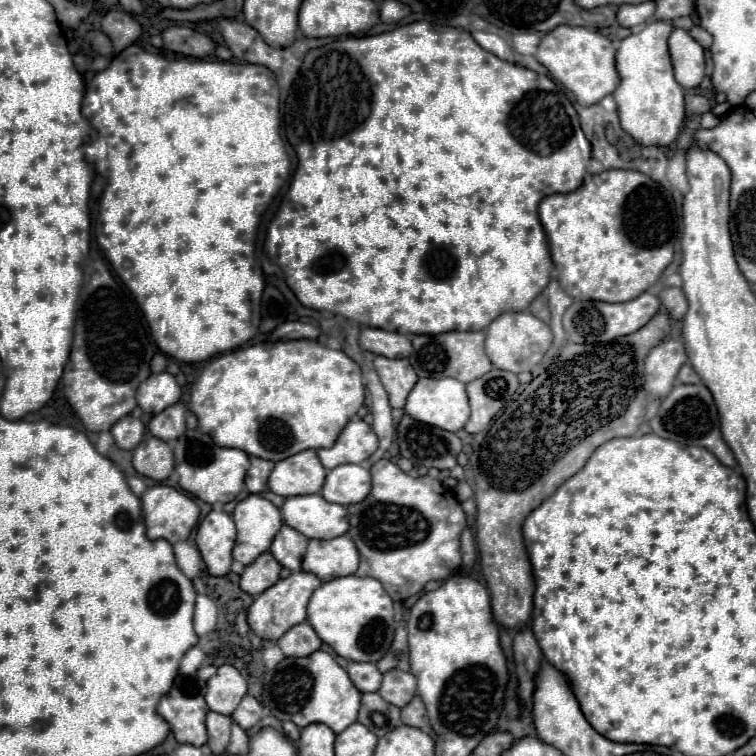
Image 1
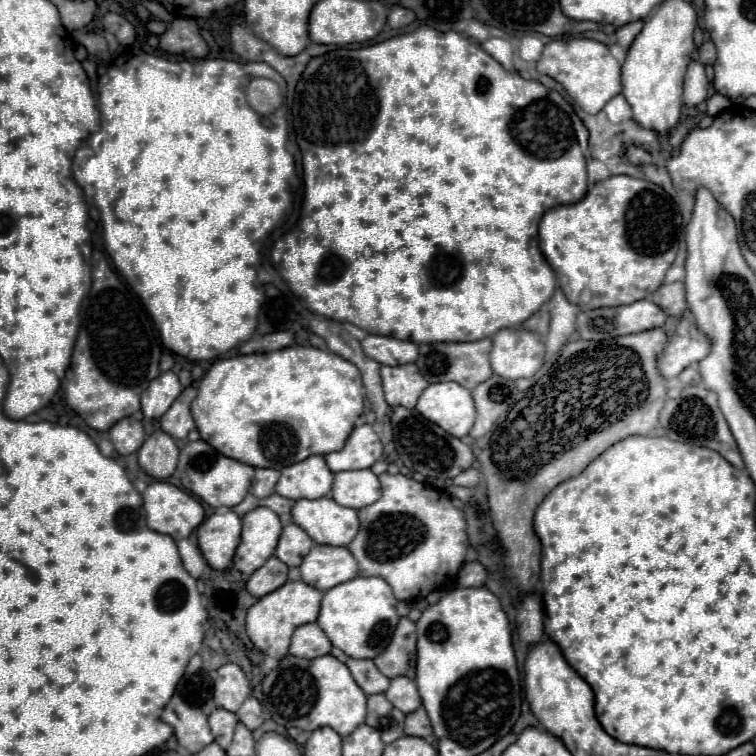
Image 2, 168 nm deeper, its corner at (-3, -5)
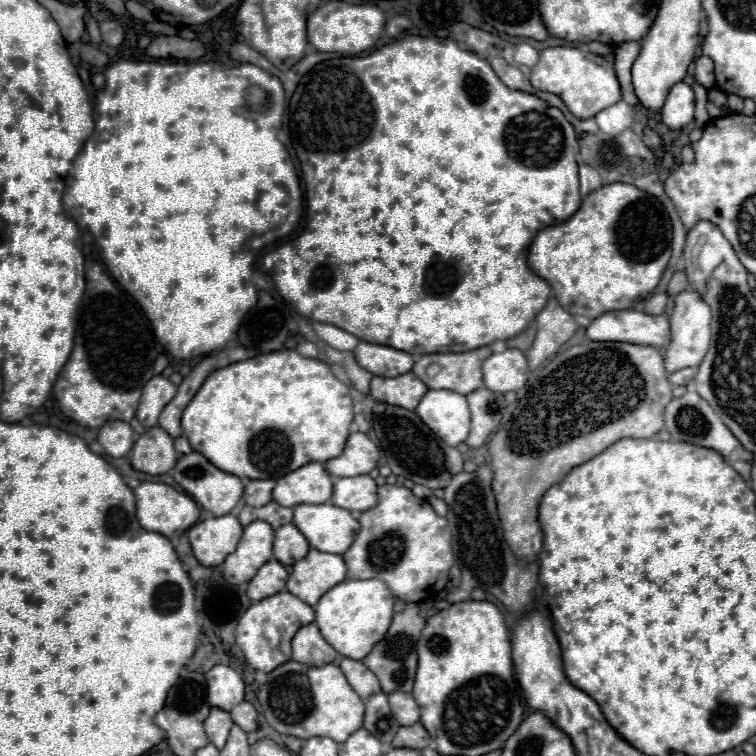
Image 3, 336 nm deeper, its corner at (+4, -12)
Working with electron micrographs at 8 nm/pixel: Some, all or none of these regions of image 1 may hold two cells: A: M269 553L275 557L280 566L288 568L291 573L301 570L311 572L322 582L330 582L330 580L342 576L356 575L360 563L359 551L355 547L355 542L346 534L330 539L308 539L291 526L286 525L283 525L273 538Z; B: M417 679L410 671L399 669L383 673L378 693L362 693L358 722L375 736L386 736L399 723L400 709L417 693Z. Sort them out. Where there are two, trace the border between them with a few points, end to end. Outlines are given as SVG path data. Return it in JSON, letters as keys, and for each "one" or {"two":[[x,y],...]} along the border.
{"A":{"two":[[309,539],[302,556],[302,569]]},"B":{"two":[[377,693],[388,701],[399,709]]}}

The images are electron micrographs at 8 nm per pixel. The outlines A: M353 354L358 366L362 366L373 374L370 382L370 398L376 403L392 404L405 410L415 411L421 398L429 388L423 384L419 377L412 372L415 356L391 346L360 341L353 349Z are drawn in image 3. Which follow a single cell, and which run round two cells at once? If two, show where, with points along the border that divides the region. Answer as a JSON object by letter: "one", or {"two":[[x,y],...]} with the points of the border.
{"A":{"two":[[411,371],[409,370],[396,376],[373,375]]}}

